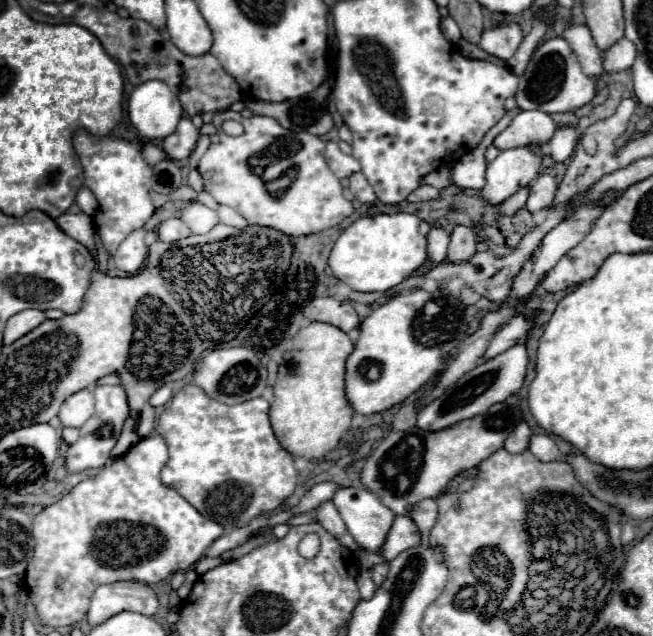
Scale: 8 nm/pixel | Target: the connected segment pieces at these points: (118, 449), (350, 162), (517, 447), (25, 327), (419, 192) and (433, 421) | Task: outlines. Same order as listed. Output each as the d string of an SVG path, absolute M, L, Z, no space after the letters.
M128 418L128 420L124 422L122 434L120 434L120 438L118 438L116 446L112 448L112 458L122 456L124 452L128 452L128 448L132 448L132 444L136 444L138 440L140 440L140 436L136 434L136 420Z
M328 142L328 144L326 144L324 156L326 156L326 162L328 162L330 170L332 170L338 178L348 178L350 174L354 174L354 172L360 170L358 160L354 160L352 156L342 154L336 142Z
M520 422L520 424L510 432L508 440L504 442L504 450L510 452L510 454L520 454L520 452L524 452L524 450L528 448L530 436L532 436L532 432L530 432L528 424L526 424L526 422Z
M22 310L18 314L14 314L8 322L6 322L6 330L4 330L4 344L12 344L14 340L22 338L24 334L28 334L30 330L34 330L36 326L40 326L46 320L42 310Z
M418 186L410 196L408 196L408 202L424 202L424 200L434 200L438 198L440 190L438 188L432 188L432 186Z
M516 344L510 350L494 356L492 360L484 360L480 366L464 374L440 398L436 398L424 410L420 410L416 416L416 426L426 432L438 432L440 428L448 428L452 424L458 424L460 420L468 420L472 416L486 412L492 404L504 402L508 396L512 396L522 388L526 376L526 364L528 364L528 352L524 344Z

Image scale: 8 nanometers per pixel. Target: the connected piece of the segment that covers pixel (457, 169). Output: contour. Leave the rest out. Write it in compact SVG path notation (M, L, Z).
M514 108L512 112L508 112L508 114L484 136L484 140L482 140L472 152L464 154L464 156L454 164L452 184L460 186L460 188L474 188L474 190L484 188L484 184L486 184L484 174L486 174L486 166L488 166L488 162L486 162L486 158L484 158L484 150L492 144L494 136L496 136L498 132L502 132L502 130L508 126L508 122L510 122L518 112L520 112L518 108Z

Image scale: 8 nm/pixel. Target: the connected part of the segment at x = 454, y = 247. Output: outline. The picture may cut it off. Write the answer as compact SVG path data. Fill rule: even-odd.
M454 226L450 234L450 246L448 246L448 260L450 262L462 262L476 254L476 236L472 228L468 226Z

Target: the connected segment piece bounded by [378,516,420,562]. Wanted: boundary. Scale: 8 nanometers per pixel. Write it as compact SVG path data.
M396 516L392 522L392 528L380 548L380 556L384 560L394 560L400 552L404 552L406 548L412 548L420 542L420 532L416 528L416 524L408 518L408 516Z

